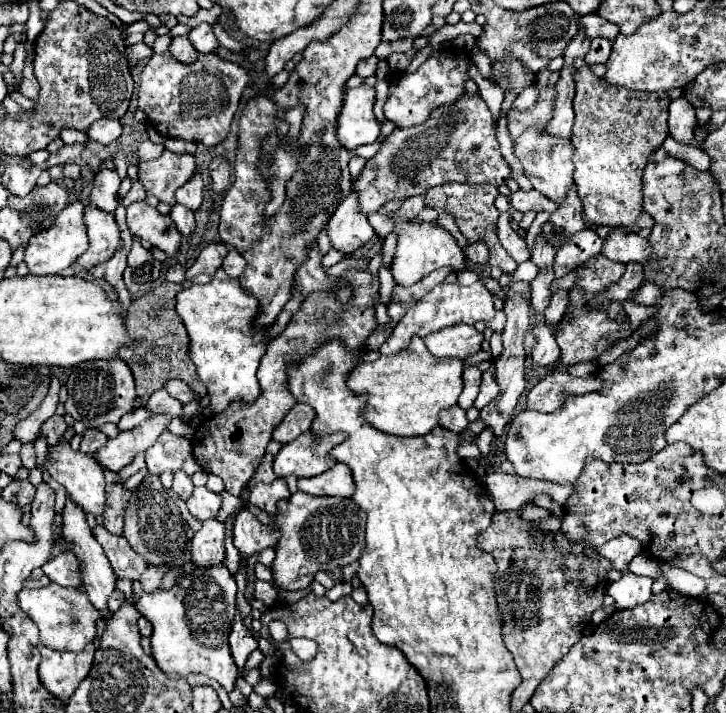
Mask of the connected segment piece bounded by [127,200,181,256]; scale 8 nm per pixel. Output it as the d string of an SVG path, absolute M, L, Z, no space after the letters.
M145 200L133 202L127 208L127 226L135 236L161 248L167 256L173 256L181 244L181 234L171 216L159 214L157 208L149 206Z

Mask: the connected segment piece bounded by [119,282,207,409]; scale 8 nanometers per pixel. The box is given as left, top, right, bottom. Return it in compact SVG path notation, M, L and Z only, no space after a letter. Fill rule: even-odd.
M163 282L155 290L133 298L131 306L125 314L125 324L131 330L131 336L137 338L137 346L131 348L121 348L119 358L125 360L133 372L136 386L136 399L134 408L143 407L151 392L159 390L168 380L183 380L189 384L201 398L207 396L205 386L197 378L195 364L189 358L189 334L175 312L175 294L183 290L183 284L175 282Z

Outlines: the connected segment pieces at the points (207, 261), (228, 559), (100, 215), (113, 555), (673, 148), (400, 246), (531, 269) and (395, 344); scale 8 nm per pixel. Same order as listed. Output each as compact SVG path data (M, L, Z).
M209 242L201 252L199 252L199 256L195 258L195 262L193 262L193 266L187 270L187 276L185 276L185 280L187 282L191 282L191 280L195 280L199 274L211 274L211 272L215 272L215 268L219 268L221 266L221 262L223 262L223 258L227 256L227 246L223 244L223 242Z
M229 516L227 520L225 520L225 526L227 526L227 538L225 538L225 548L227 548L227 556L225 556L225 562L223 562L223 566L227 566L229 568L229 572L237 572L237 568L241 566L241 554L239 554L239 550L233 546L233 538L231 538L231 520L233 520L233 516Z
M95 206L85 208L83 222L87 226L89 248L85 254L79 256L77 264L83 270L89 270L95 264L109 260L111 252L115 252L115 248L119 248L119 228L117 228L113 214L103 212L101 208L95 208Z
M103 526L93 528L95 538L103 546L111 568L119 578L129 578L129 580L139 580L141 574L149 568L149 564L143 560L139 552L135 552L133 546L129 546L125 536L113 536L109 534Z
M671 136L665 139L663 147L670 155L685 161L699 171L708 171L710 168L710 158L701 147L677 143Z
M387 212L387 218L393 222L393 232L397 234L397 246L395 256L391 262L391 272L397 284L415 284L419 282L427 272L451 266L455 272L465 270L465 256L455 238L437 222L417 222L417 218L401 218L397 212Z
M526 261L518 265L517 270L513 273L512 282L524 280L531 282L539 273L539 268L533 262Z
M441 282L433 290L429 290L419 300L419 304L415 304L413 308L407 310L407 314L399 320L399 324L393 328L391 336L381 346L381 354L401 352L403 348L407 348L407 344L411 342L411 336L415 336L415 334L417 336L429 336L431 332L439 332L441 328L447 328L453 324L475 324L477 320L483 320L493 330L503 330L505 316L503 316L503 312L495 310L491 292L481 282L475 282L471 286Z

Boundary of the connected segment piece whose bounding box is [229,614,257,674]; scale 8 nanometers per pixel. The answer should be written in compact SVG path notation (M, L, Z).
M239 614L235 616L235 624L233 624L231 634L229 634L229 646L231 646L231 656L239 668L239 674L241 674L245 668L247 656L257 648L257 640L245 630L243 618Z

